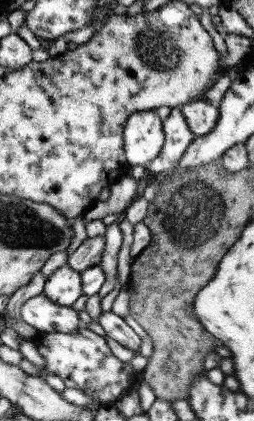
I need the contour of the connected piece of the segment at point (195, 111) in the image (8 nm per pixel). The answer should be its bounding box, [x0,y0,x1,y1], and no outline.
[181,98,219,137]

